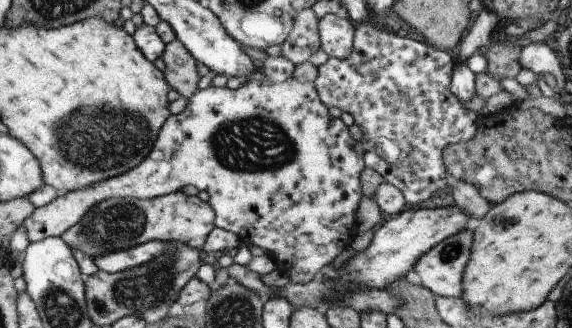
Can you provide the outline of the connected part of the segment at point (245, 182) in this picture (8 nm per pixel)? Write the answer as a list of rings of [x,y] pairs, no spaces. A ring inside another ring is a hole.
[[[292,77],[284,83],[272,83],[272,81],[251,79],[244,82],[240,89],[233,90],[230,87],[214,87],[209,86],[205,89],[198,90],[189,100],[184,111],[168,118],[164,127],[160,130],[158,141],[155,148],[151,151],[151,155],[147,157],[140,167],[122,173],[120,177],[114,177],[112,181],[108,181],[108,185],[90,185],[84,189],[76,189],[64,194],[58,195],[49,204],[37,208],[37,210],[22,223],[22,227],[28,233],[28,239],[31,243],[44,241],[48,237],[62,237],[68,229],[72,229],[74,225],[79,224],[84,219],[84,215],[94,209],[96,205],[100,205],[106,199],[117,198],[133,198],[134,200],[148,200],[162,197],[163,195],[180,191],[186,185],[194,185],[199,191],[206,191],[209,194],[209,202],[215,209],[216,225],[226,231],[234,233],[240,241],[246,245],[255,245],[263,248],[277,262],[277,269],[283,274],[287,274],[294,283],[310,283],[310,281],[321,276],[328,268],[328,265],[340,257],[344,253],[344,249],[352,243],[352,237],[358,231],[357,213],[360,203],[364,196],[362,185],[362,171],[366,168],[365,149],[361,141],[356,141],[352,137],[351,129],[341,118],[334,118],[330,115],[330,109],[320,97],[319,90],[315,82],[303,82]]]

